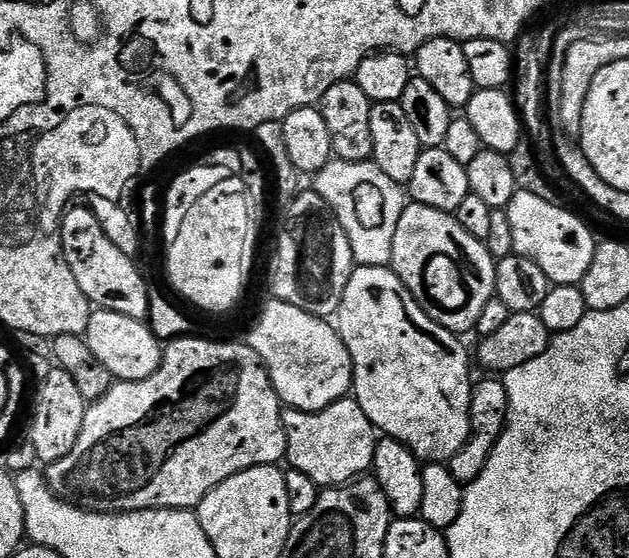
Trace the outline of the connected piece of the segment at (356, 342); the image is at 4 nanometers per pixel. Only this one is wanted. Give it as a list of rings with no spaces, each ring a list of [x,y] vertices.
[[[355,265],[354,271],[352,272],[352,276],[348,280],[348,288],[344,288],[344,296],[340,300],[340,308],[338,309],[336,315],[336,329],[338,331],[338,335],[340,336],[340,340],[344,340],[344,344],[348,348],[348,352],[352,356],[352,364],[354,365],[354,385],[352,387],[352,397],[355,402],[360,404],[360,408],[364,408],[364,416],[368,416],[368,420],[371,424],[374,425],[375,431],[381,432],[385,437],[394,438],[400,444],[404,444],[414,453],[414,457],[421,460],[426,464],[446,464],[449,463],[450,458],[452,456],[456,456],[456,452],[460,452],[460,448],[464,448],[464,444],[468,440],[468,436],[470,435],[470,401],[472,400],[472,381],[470,382],[470,362],[472,366],[472,358],[466,355],[466,350],[462,347],[463,339],[459,337],[457,334],[453,334],[452,331],[444,329],[440,324],[436,324],[433,322],[431,318],[428,317],[427,314],[422,311],[422,305],[418,303],[417,300],[412,296],[412,292],[408,287],[403,284],[397,274],[394,273],[393,269],[390,266],[359,266]]]

